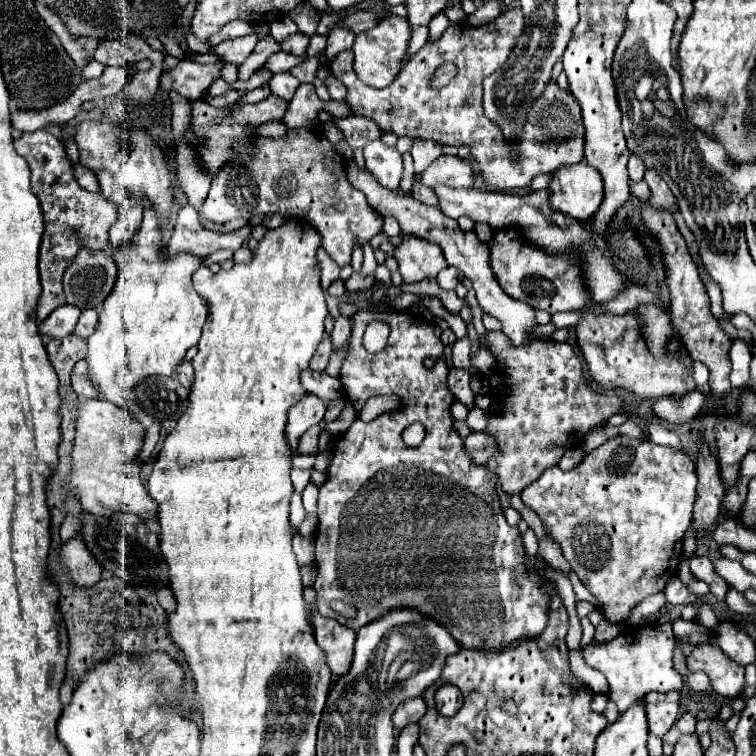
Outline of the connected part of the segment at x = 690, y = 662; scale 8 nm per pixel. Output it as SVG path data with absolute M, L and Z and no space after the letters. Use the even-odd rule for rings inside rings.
M701 644L697 646L689 658L687 658L687 668L691 672L701 670L709 676L711 688L715 694L723 698L737 698L744 689L743 666L733 662L729 656L715 644Z

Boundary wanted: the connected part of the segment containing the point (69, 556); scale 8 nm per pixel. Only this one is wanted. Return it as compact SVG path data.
M75 534L61 548L61 562L67 566L71 578L77 586L93 586L101 580L101 564L87 550L81 534Z

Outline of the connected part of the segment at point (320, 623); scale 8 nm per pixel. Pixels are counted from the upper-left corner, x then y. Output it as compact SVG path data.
M311 612L311 622L315 628L315 640L327 656L327 666L333 674L345 676L351 668L355 632L337 620L323 618L319 612Z

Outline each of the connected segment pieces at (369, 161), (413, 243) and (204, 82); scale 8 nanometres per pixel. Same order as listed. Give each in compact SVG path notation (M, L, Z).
M375 140L363 148L363 154L369 172L377 178L377 182L383 188L397 190L403 176L403 160L397 148L389 148L381 140Z
M403 236L403 244L395 248L395 260L399 262L403 282L407 284L435 278L443 268L447 268L441 248L427 240L417 240L415 236Z
M181 60L175 68L165 70L159 86L165 92L179 92L187 100L199 100L203 98L205 90L211 86L215 78L221 76L219 64L197 64L193 60Z

